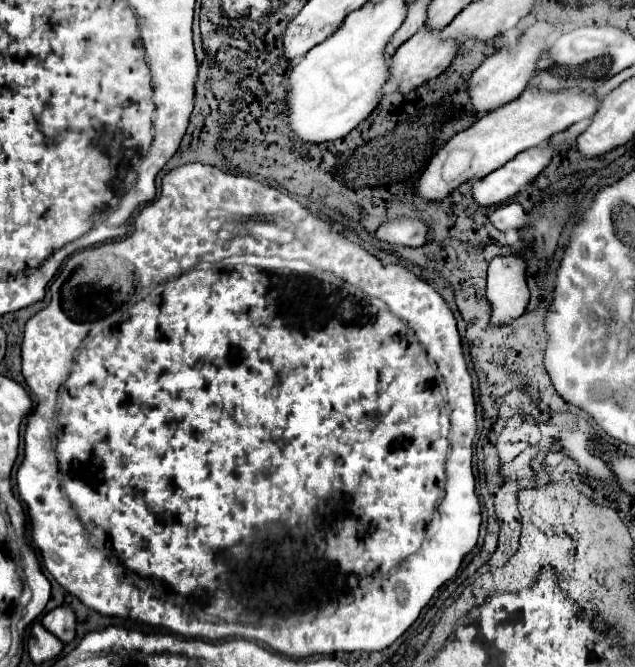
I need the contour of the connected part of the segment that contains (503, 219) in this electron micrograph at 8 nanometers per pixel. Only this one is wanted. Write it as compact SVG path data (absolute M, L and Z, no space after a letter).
M507 202L507 204L497 206L487 218L501 232L505 232L509 228L523 228L527 224L527 214L525 214L523 206L517 202Z

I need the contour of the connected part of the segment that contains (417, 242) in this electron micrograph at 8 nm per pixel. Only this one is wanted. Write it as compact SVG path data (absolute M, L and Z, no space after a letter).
M399 216L399 218L389 220L379 226L377 238L393 242L393 244L423 246L427 242L427 230L429 230L429 226L423 220Z

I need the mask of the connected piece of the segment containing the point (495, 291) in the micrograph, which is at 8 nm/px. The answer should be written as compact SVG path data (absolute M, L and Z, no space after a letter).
M495 256L489 262L487 298L493 306L493 322L505 324L519 318L529 304L529 288L525 276L527 264L521 256Z

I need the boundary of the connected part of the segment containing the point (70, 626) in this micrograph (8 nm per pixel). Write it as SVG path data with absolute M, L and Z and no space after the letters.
M55 608L51 612L47 612L41 620L41 624L53 632L59 640L63 642L71 642L75 638L75 624L77 624L77 618L75 618L75 612L71 608Z

